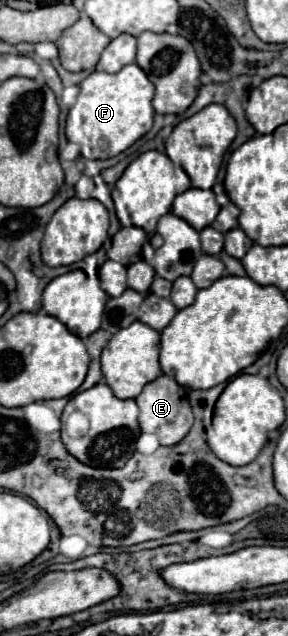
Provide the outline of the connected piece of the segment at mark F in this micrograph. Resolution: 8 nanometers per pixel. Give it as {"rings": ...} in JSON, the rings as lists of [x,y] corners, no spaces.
{"rings":[[[128,64],[114,74],[96,70],[80,84],[78,100],[66,118],[66,136],[80,146],[80,154],[88,160],[112,158],[150,132],[154,124],[152,98],[154,84],[138,64]]]}

